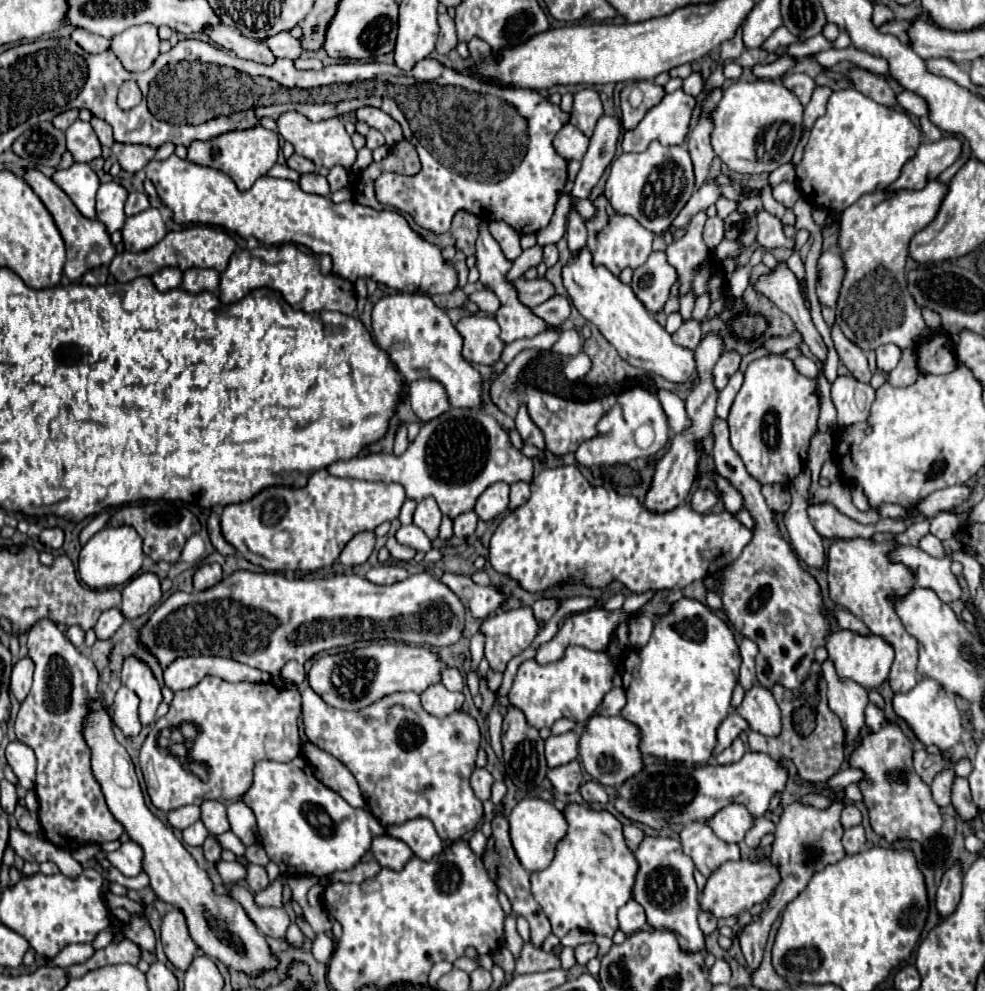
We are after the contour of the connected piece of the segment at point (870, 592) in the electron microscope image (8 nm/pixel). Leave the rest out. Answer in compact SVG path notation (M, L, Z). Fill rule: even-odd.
M852 538L852 540L838 540L828 550L828 584L830 584L830 598L834 604L850 610L856 618L860 618L872 634L884 636L894 652L894 664L890 670L890 686L894 692L908 692L918 684L918 644L916 638L912 638L900 618L894 612L894 606L886 600L888 594L902 596L914 586L912 574L902 564L892 564L888 560L888 552L892 550L894 542L876 544L868 538Z

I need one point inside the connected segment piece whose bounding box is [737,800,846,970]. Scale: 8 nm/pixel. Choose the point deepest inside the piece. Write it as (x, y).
(806, 839)

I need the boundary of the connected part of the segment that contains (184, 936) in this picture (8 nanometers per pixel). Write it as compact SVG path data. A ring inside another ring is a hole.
M172 908L162 918L162 946L168 956L168 960L180 968L186 970L198 950L192 936L188 936L188 926L184 920L184 914L178 908Z

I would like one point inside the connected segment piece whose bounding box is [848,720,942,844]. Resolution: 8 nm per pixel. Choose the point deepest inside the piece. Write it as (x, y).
(900, 806)

